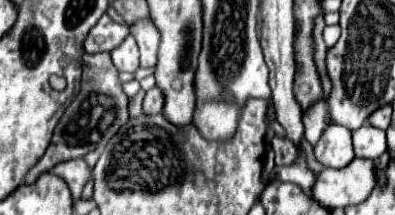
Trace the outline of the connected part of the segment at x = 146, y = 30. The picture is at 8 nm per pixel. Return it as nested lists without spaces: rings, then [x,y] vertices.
[[[147,19],[147,25],[135,25],[135,29],[131,29],[131,35],[135,37],[141,51],[141,67],[153,67],[159,49],[159,33],[153,21]]]

